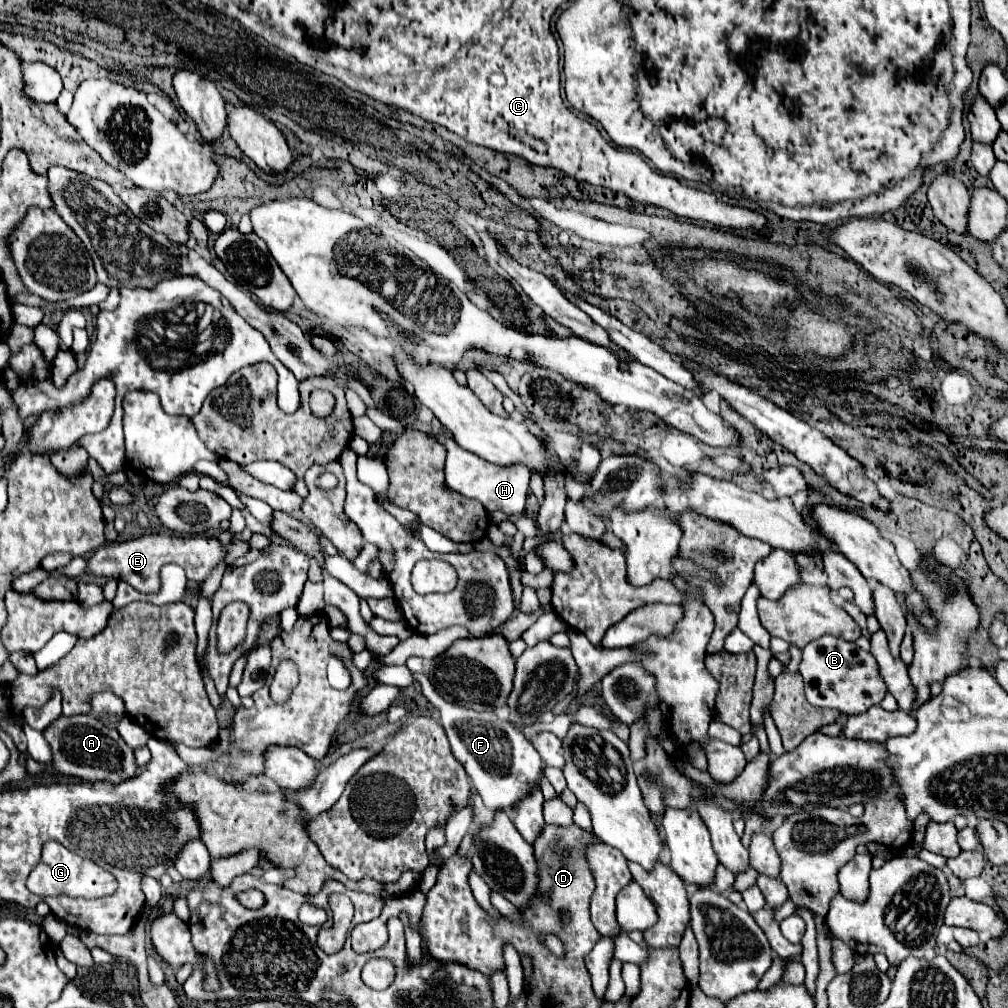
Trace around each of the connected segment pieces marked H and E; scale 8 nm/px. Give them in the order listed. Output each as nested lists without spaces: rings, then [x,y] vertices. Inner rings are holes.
[[[445,435],[435,436],[435,439],[439,443],[445,444],[445,448],[447,448],[447,468],[459,468],[459,470],[445,472],[445,482],[451,490],[455,490],[467,498],[479,500],[487,512],[505,512],[507,516],[519,516],[523,512],[525,500],[527,500],[527,488],[529,488],[527,468],[519,468],[519,466],[499,468],[499,466],[475,456],[473,452],[463,450],[459,444],[445,438]]]
[[[143,534],[135,540],[127,542],[113,542],[103,544],[97,548],[89,558],[89,574],[95,576],[107,576],[117,578],[123,582],[129,582],[141,592],[155,592],[159,588],[159,570],[163,564],[179,564],[189,580],[203,582],[209,572],[219,564],[233,564],[237,558],[245,556],[251,550],[251,544],[247,540],[231,538],[229,544],[219,542],[219,538],[203,538],[203,536],[171,536],[171,534]]]

